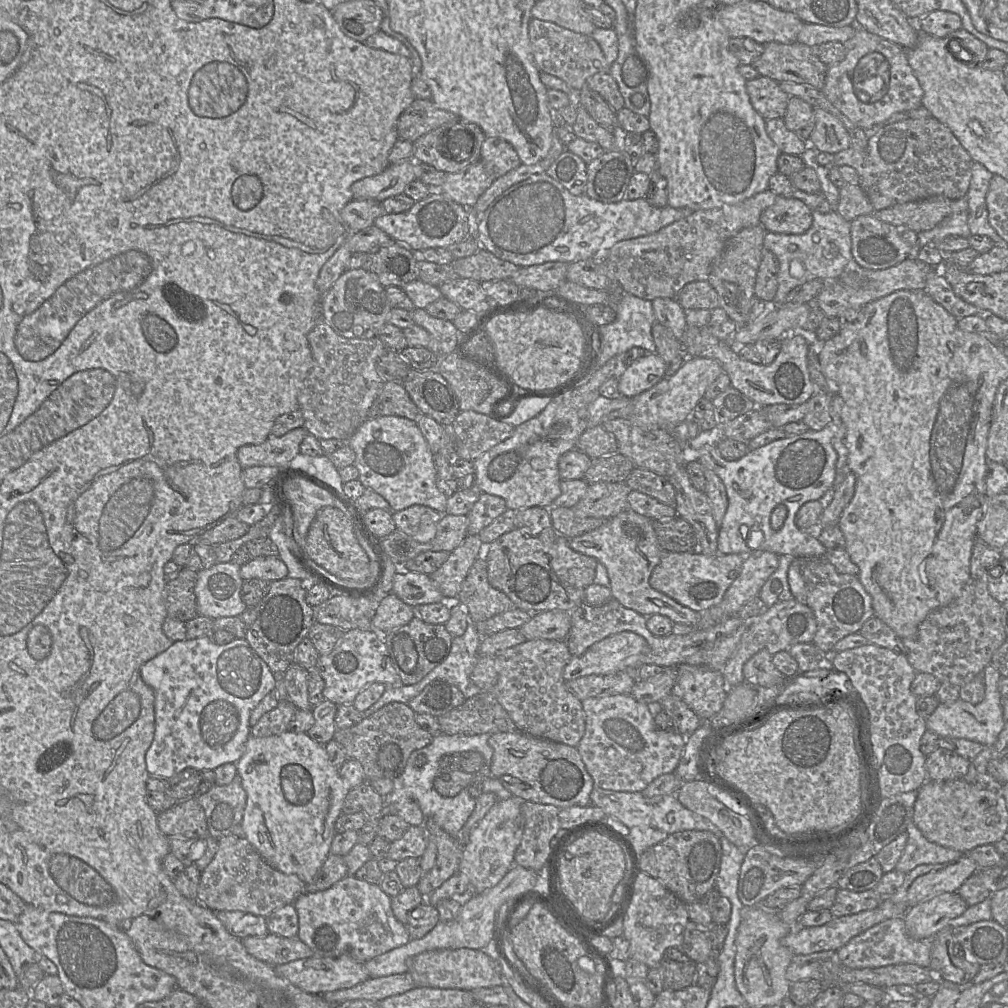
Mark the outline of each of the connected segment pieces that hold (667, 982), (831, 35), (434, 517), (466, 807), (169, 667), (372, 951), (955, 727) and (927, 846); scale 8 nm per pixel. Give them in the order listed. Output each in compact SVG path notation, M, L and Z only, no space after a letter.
M669 948L661 959L663 987L667 990L683 990L697 980L697 963L681 948Z
M804 23L797 36L797 42L812 48L826 42L844 43L855 35L856 25L831 27L821 24Z
M412 505L392 513L396 529L420 543L430 542L435 537L442 515L424 505Z
M442 733L435 736L433 741L426 747L414 751L410 755L403 773L392 779L394 789L385 799L386 812L392 810L394 803L414 800L419 805L425 820L433 821L450 836L457 837L474 811L476 799L470 795L468 788L463 789L454 797L444 797L435 790L433 785L435 778L441 773L452 771L445 770L445 768L441 769L440 760L443 756L455 752L477 751L482 754L486 766L489 766L493 757L493 749L489 744L491 735L488 733L478 735L447 735Z
M205 635L196 639L184 639L173 642L168 649L148 660L141 666L141 677L143 681L153 689L155 694L155 730L151 746L145 754L146 769L151 776L170 779L175 774L186 768L194 768L198 771L209 769L214 770L225 763L236 763L242 757L247 740L251 735L249 719L252 711L261 700L271 691L275 690L276 675L270 670L268 665L256 654L247 640L235 638L228 644L215 644L210 635Z
M347 875L330 888L301 893L294 900L298 915L298 937L319 957L337 957L349 953L359 962L366 962L409 942L406 925L399 922L391 908L391 897L379 885Z
M989 664L983 671L985 697L978 704L971 704L961 699L952 703L940 703L935 711L926 719L926 728L936 733L942 740L945 738L963 738L978 742L983 746L993 745L1005 725L1001 705L1002 696L998 683L1000 672Z
M913 821L907 826L907 843L895 869L905 874L922 864L942 864L955 861L964 853L927 840Z

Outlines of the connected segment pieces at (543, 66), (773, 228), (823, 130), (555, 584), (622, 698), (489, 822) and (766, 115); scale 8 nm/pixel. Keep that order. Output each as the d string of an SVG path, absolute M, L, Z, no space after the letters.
M532 19L529 22L529 39L533 59L540 72L562 79L576 92L586 86L586 81L597 73L609 73L611 64L592 36L563 28L553 22Z
M778 195L774 204L762 212L760 224L766 232L803 234L812 225L812 211L804 202L791 195Z
M814 109L814 129L809 137L809 146L818 152L836 154L851 147L851 139L842 122L831 113Z
M552 526L537 535L514 528L485 547L484 557L487 561L489 583L505 593L515 608L531 614L548 610L571 612L584 602L585 589L594 582L598 560L573 550L568 541L567 537L558 533Z
M630 694L591 697L581 703L585 714L585 733L577 749L594 785L606 790L642 792L657 777L675 771L684 752L686 737L658 730L648 704L637 701Z
M515 796L497 800L470 834L463 849L459 872L469 879L471 891L481 893L496 886L515 864L515 853L524 831L522 801L525 800Z
M759 75L746 82L746 89L753 108L766 121L785 116L791 96L780 88L780 83Z

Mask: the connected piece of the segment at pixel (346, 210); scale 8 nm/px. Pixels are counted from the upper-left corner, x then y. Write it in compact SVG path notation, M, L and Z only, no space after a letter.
M373 199L351 200L341 210L341 218L350 232L357 232L374 224L384 213L381 202Z

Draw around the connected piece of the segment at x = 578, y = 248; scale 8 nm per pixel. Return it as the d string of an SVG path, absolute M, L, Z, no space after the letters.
M544 172L512 185L484 213L474 215L474 232L481 247L519 267L549 261L572 263L606 251L619 241L653 234L692 212L668 205L654 207L645 198L604 203L586 193L574 195Z

